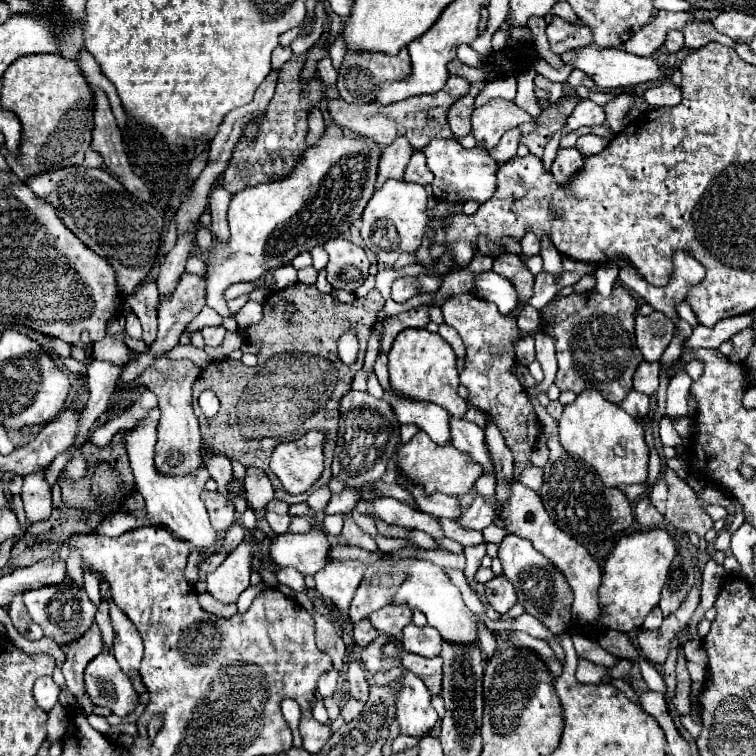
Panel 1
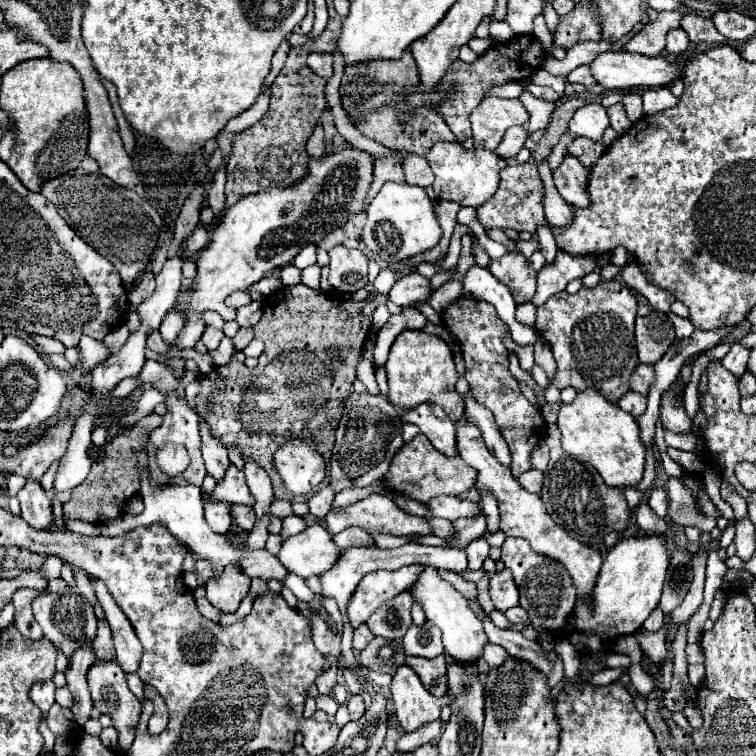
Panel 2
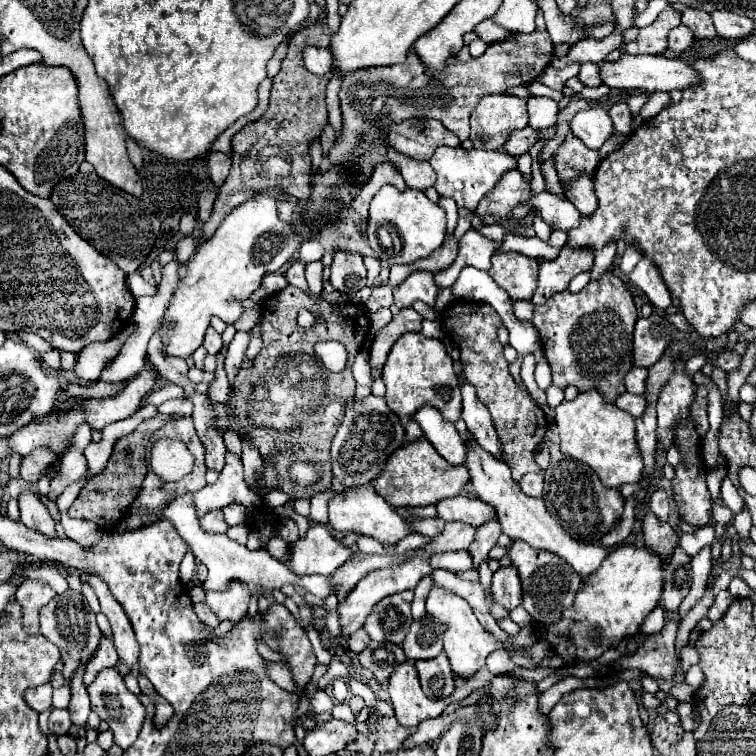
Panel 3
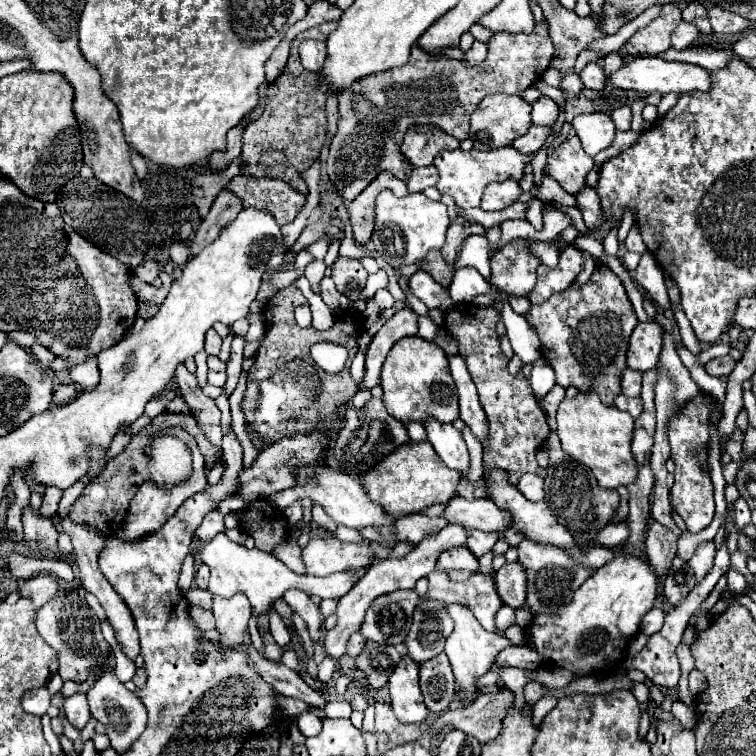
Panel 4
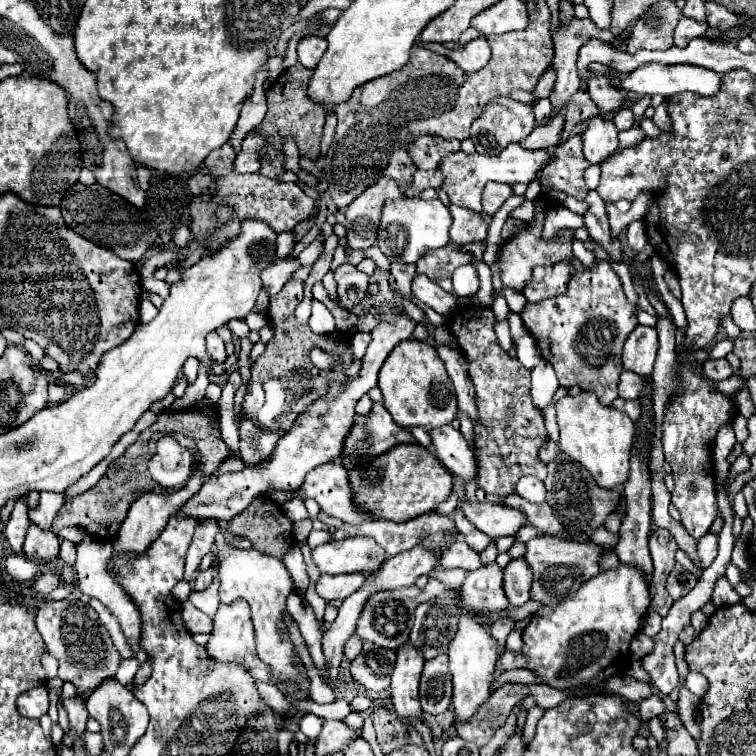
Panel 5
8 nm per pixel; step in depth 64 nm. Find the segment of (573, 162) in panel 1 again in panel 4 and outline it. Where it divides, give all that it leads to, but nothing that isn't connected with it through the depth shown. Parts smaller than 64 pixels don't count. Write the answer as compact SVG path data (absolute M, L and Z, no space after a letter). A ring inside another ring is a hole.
M586 184L578 194L574 194L574 198L576 198L576 206L580 208L580 212L584 216L584 224L588 228L600 226L604 216L602 216L602 210L600 210L600 198L596 196L596 190Z

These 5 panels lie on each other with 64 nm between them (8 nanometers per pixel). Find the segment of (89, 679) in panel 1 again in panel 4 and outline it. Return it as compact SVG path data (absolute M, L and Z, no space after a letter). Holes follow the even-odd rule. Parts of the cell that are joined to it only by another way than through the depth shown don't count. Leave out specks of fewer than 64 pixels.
M112 670L102 672L102 676L96 680L96 684L88 690L88 704L92 716L106 726L106 734L110 738L110 746L116 748L120 754L126 752L132 742L144 732L146 728L146 708L140 702L140 698L126 690L126 686L118 680L118 676Z

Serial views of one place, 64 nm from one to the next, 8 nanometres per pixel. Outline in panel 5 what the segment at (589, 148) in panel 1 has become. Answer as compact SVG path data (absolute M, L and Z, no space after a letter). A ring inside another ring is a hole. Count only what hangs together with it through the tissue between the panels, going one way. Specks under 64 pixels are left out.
M572 136L554 148L552 164L542 172L542 184L556 186L558 190L582 200L588 192L584 184L586 168L588 160L582 154L582 140L580 136Z

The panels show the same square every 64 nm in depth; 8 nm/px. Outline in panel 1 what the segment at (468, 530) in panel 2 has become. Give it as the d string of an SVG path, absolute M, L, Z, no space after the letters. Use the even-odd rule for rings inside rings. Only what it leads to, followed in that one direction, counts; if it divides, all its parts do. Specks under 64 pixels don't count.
M476 494L472 506L462 514L460 524L464 528L472 528L472 530L484 530L490 522L494 520L494 508L490 500L484 500L480 494Z

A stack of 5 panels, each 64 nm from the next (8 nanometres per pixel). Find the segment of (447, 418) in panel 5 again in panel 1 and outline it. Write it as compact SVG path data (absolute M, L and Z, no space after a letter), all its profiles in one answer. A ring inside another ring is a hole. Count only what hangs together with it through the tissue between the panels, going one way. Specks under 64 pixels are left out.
M406 328L396 336L394 346L388 352L388 360L392 390L414 400L434 402L456 418L462 418L466 414L468 402L458 394L460 380L456 370L456 354L440 334L428 332L426 328Z

